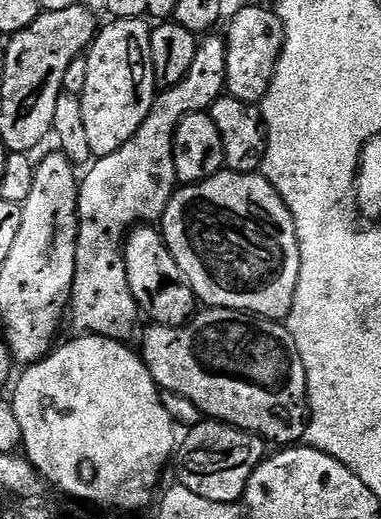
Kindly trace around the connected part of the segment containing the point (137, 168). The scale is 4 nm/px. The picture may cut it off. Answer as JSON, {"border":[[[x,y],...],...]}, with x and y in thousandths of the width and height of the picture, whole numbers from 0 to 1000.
{"border":[[[535,69],[522,75],[509,100],[509,123],[499,123],[499,139],[478,146],[467,162],[423,171],[399,195],[383,231],[373,231],[373,247],[310,285],[310,293],[289,293],[276,304],[252,304],[228,322],[215,349],[207,353],[210,383],[202,412],[210,416],[210,445],[199,464],[199,522],[189,549],[184,584],[184,620],[213,645],[255,644],[270,651],[297,651],[304,659],[333,661],[336,651],[357,644],[357,618],[373,613],[365,586],[341,563],[341,539],[325,507],[325,462],[336,445],[370,434],[399,432],[428,422],[451,376],[467,364],[467,345],[457,324],[457,254],[467,239],[501,220],[554,214],[575,189],[593,181],[593,92],[596,79],[585,71]]]}

